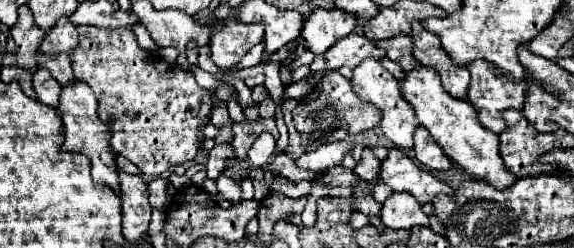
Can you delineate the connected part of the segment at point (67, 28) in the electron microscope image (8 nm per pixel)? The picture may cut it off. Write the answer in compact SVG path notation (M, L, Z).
M63 16L55 22L53 28L47 30L47 36L41 44L41 52L67 52L77 46L77 30L75 26Z

